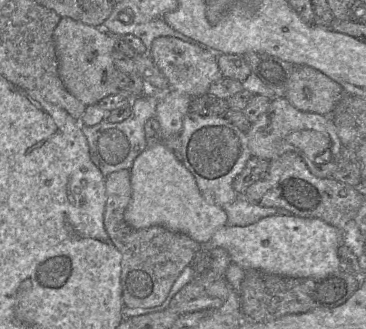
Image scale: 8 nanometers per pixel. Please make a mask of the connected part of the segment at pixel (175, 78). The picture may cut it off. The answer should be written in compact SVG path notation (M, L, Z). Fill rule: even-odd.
M176 37L155 38L151 44L149 57L167 78L169 89L185 93L190 97L207 94L210 85L223 77L217 63L217 54L203 46Z

